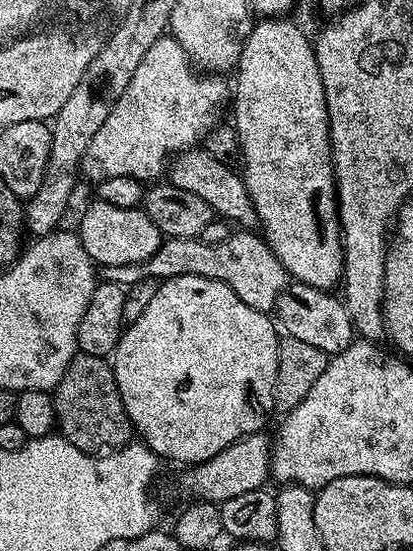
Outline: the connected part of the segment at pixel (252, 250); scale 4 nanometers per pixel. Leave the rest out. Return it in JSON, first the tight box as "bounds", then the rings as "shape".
{"bounds":[98,233,290,311],"shape":[[[229,233],[222,244],[206,244],[199,237],[164,238],[154,257],[134,264],[101,266],[98,274],[103,281],[125,288],[155,278],[163,280],[174,276],[206,276],[226,284],[226,288],[230,288],[230,292],[234,292],[238,300],[250,304],[250,308],[275,311],[278,296],[288,286],[290,276],[259,233],[240,233],[244,234]]]}

